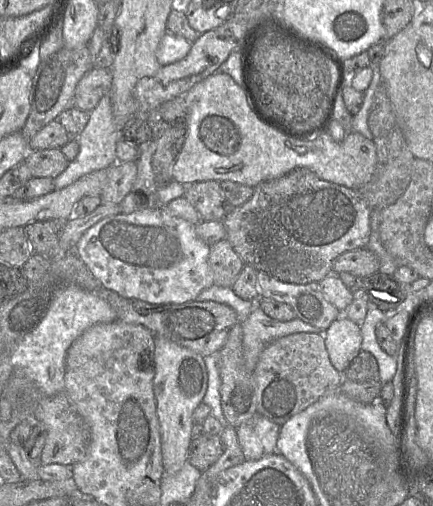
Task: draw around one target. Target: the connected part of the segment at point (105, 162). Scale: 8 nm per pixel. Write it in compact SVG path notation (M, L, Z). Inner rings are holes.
M110 92L105 94L97 106L90 112L89 121L82 133L72 138L75 138L79 143L79 153L76 158L69 163L68 167L54 179L55 189L62 189L86 174L104 168L110 168L118 162L116 143L122 139L122 131L117 126L113 116Z

